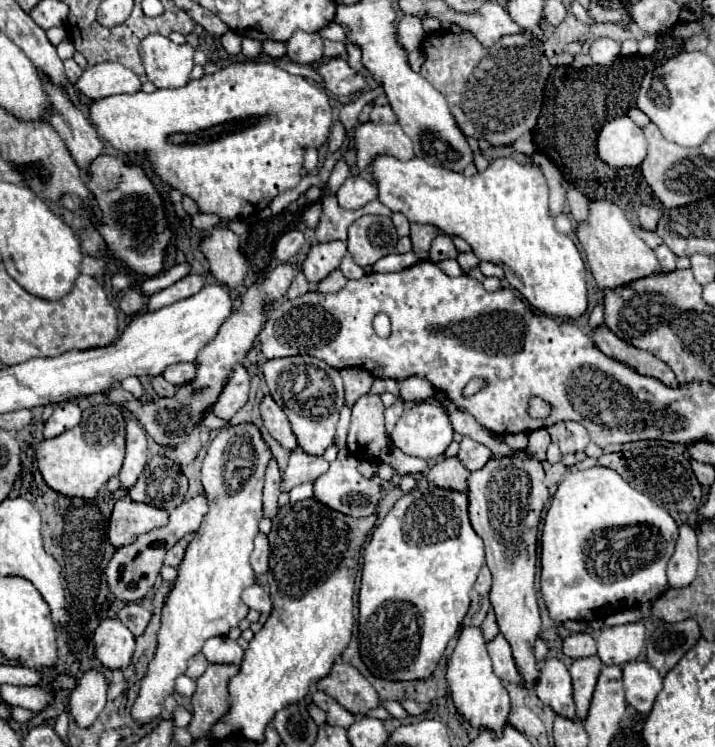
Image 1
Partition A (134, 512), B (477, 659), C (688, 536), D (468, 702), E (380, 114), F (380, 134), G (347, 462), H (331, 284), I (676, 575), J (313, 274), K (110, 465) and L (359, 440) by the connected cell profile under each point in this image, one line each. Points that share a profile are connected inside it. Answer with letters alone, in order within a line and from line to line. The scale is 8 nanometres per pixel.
A
B D
C I
E
F
G
H
J
K
L

